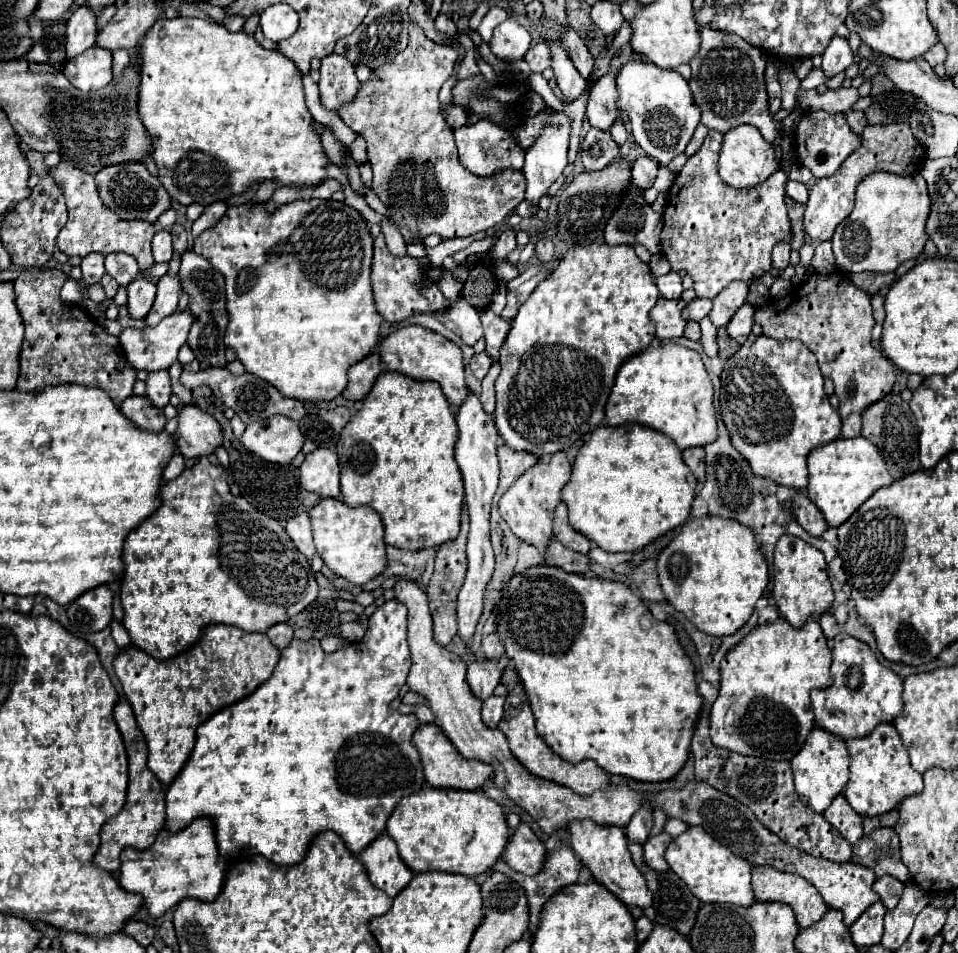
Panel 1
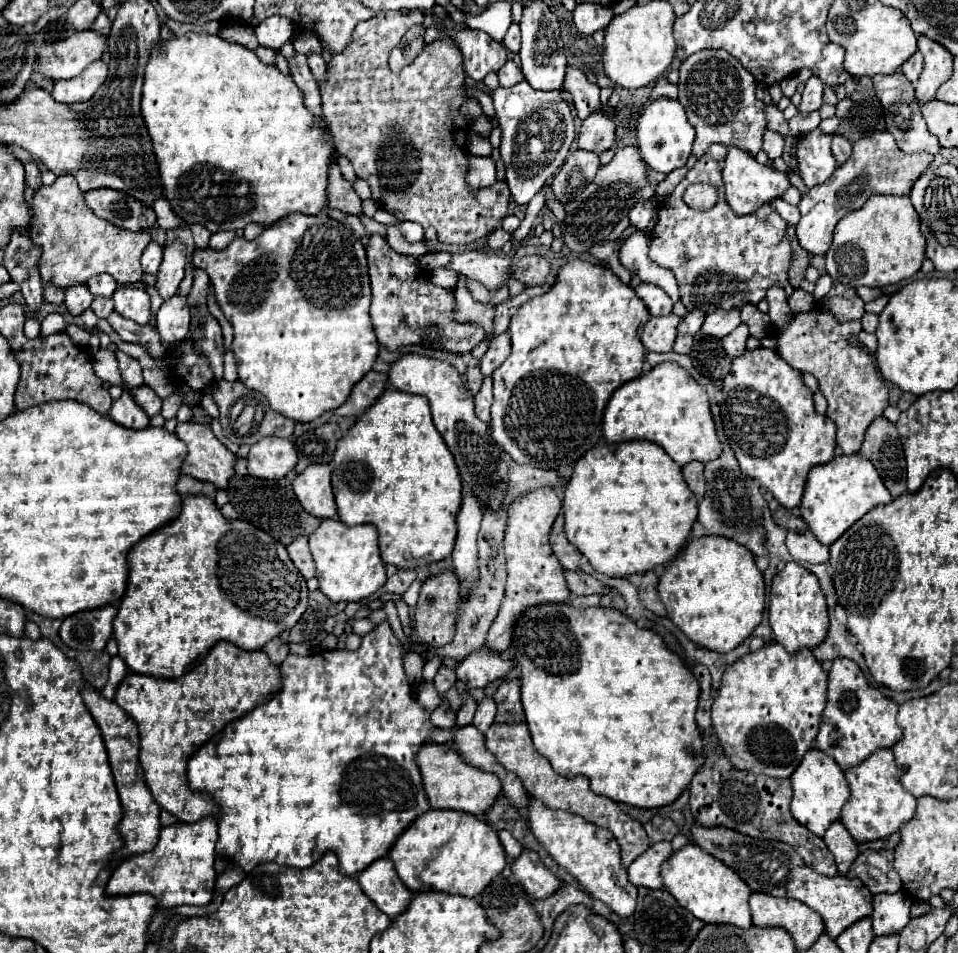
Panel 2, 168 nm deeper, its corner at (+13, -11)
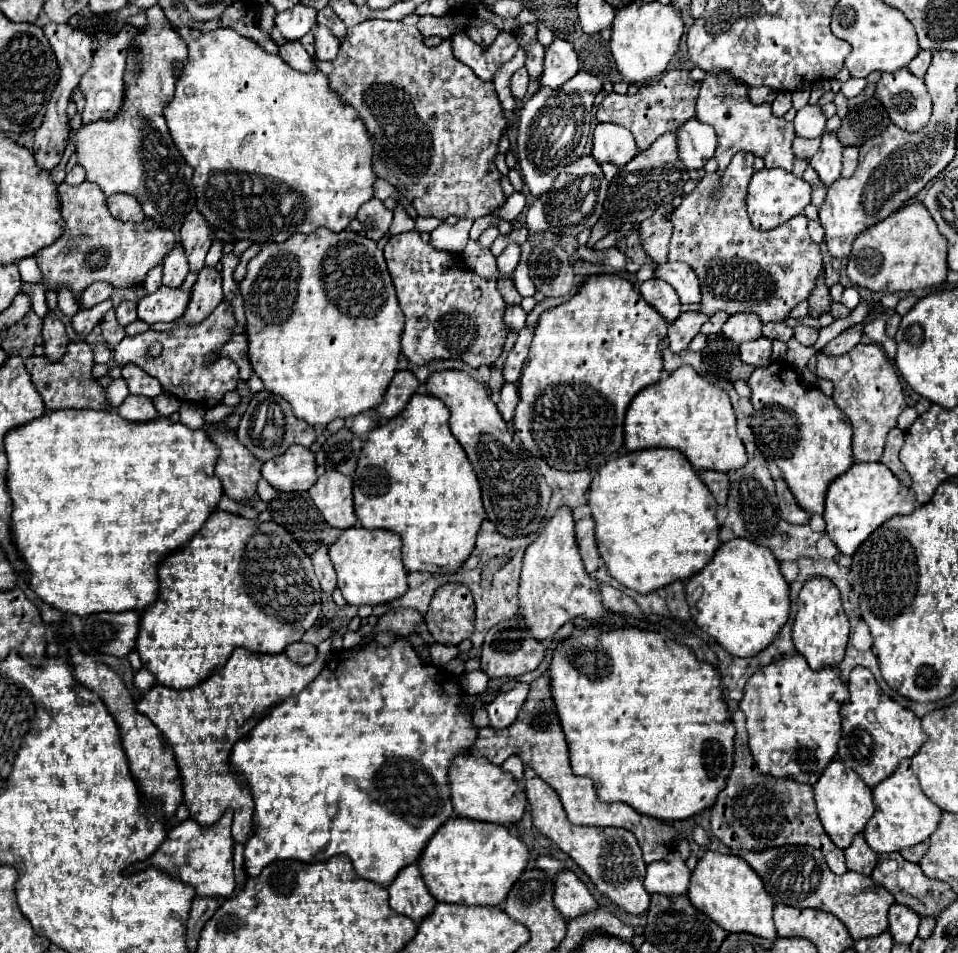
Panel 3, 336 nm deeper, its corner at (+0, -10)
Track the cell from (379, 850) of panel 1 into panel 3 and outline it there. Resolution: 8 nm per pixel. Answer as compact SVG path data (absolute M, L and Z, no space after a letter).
M417 865L405 867L387 891L391 897L391 909L399 915L407 915L415 923L421 923L421 919L427 917L437 903L437 899L427 891L427 885L419 875Z

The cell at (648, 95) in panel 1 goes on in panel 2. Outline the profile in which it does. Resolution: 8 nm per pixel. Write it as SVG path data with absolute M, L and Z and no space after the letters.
M658 98L646 104L640 114L636 114L634 122L634 134L636 134L636 148L642 154L642 160L648 168L656 172L672 172L676 168L682 168L692 154L692 142L694 142L694 128L686 120L686 112L678 100L670 98Z

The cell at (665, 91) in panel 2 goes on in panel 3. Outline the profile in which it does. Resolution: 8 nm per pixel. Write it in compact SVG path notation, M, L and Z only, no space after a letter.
M685 69L665 71L659 81L647 83L635 95L609 93L597 109L597 121L599 123L617 123L617 125L627 127L633 133L637 147L641 151L645 151L647 147L651 147L651 143L659 135L675 131L675 127L679 127L679 123L685 123L685 119L695 117L697 95L699 95L699 81L693 81L689 71L685 71Z

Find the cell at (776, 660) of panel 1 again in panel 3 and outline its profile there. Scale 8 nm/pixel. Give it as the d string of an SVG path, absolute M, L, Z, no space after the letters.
M801 655L781 657L775 663L759 669L745 685L743 699L739 709L747 717L747 733L749 747L755 757L757 767L773 777L789 777L799 783L815 785L819 775L827 763L831 763L837 755L837 743L841 739L841 705L849 699L847 685L839 679L835 669L825 667L821 671L813 671Z

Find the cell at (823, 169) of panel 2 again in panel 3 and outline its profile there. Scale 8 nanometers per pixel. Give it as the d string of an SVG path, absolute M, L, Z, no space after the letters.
M825 133L819 151L809 159L809 165L817 171L819 179L829 187L841 175L841 151L843 145L837 141L835 133Z

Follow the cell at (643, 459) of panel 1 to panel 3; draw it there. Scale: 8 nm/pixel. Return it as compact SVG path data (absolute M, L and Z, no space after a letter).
M643 449L607 461L591 481L589 503L595 519L595 537L607 571L623 587L637 593L653 593L675 581L687 581L699 573L717 551L719 521L715 517L717 503L687 457L675 449Z

